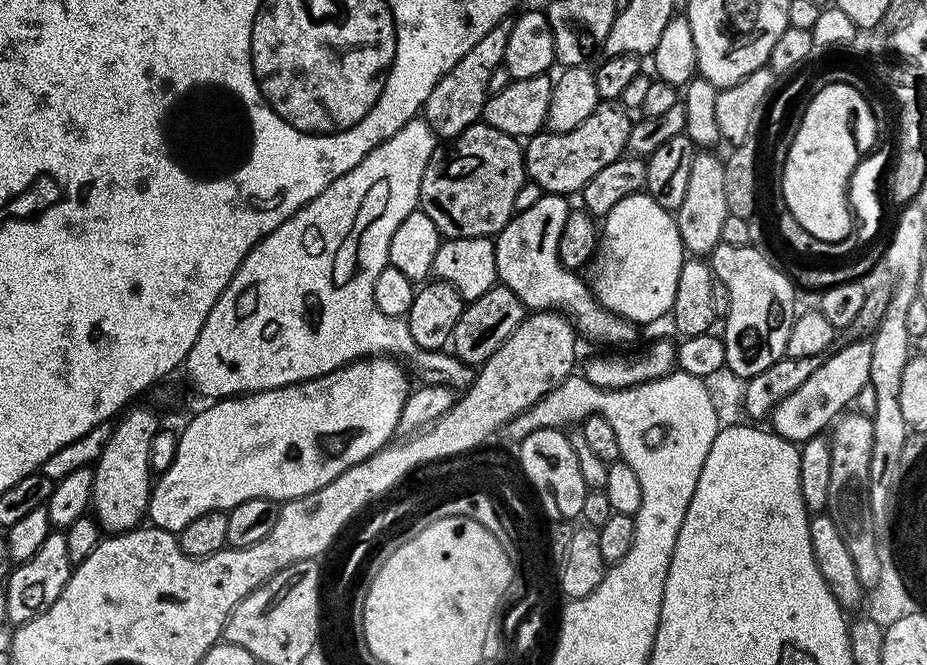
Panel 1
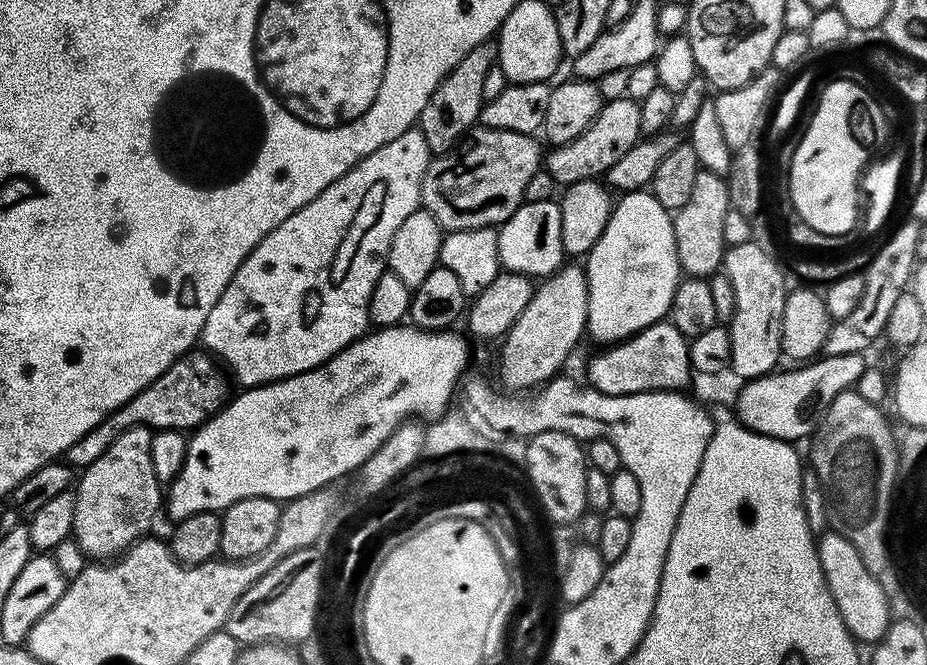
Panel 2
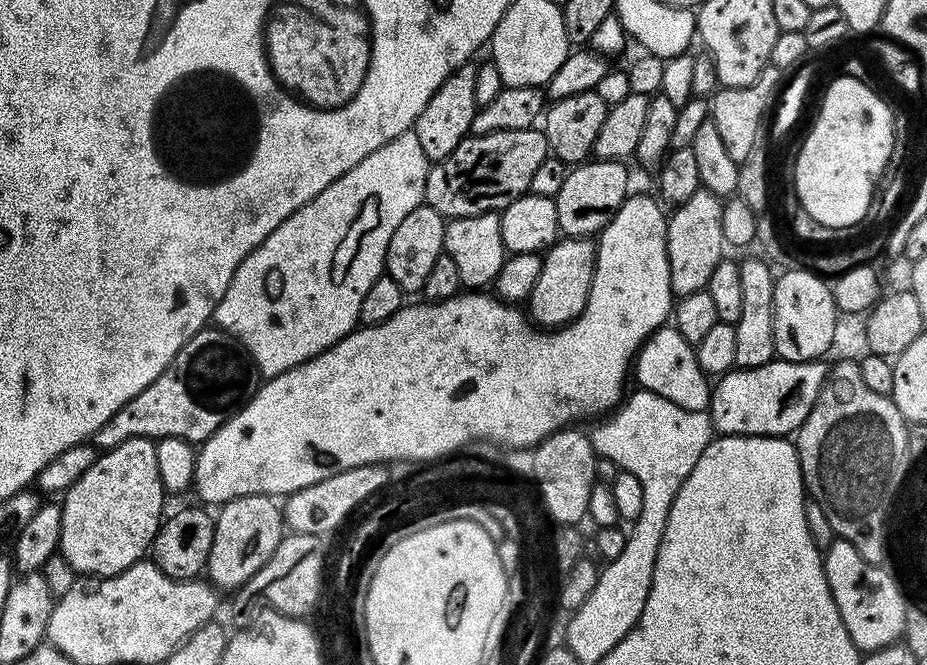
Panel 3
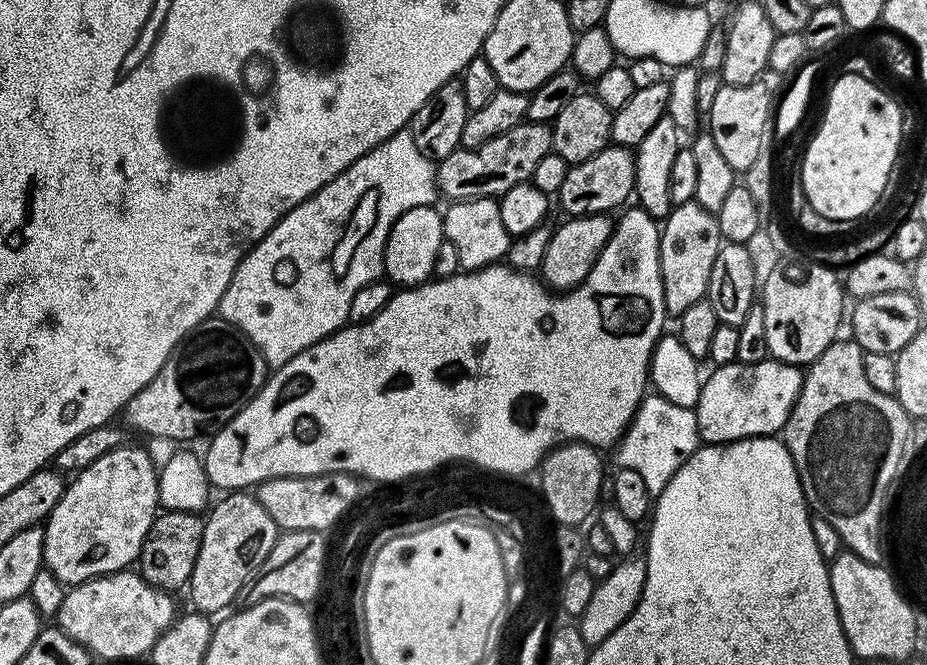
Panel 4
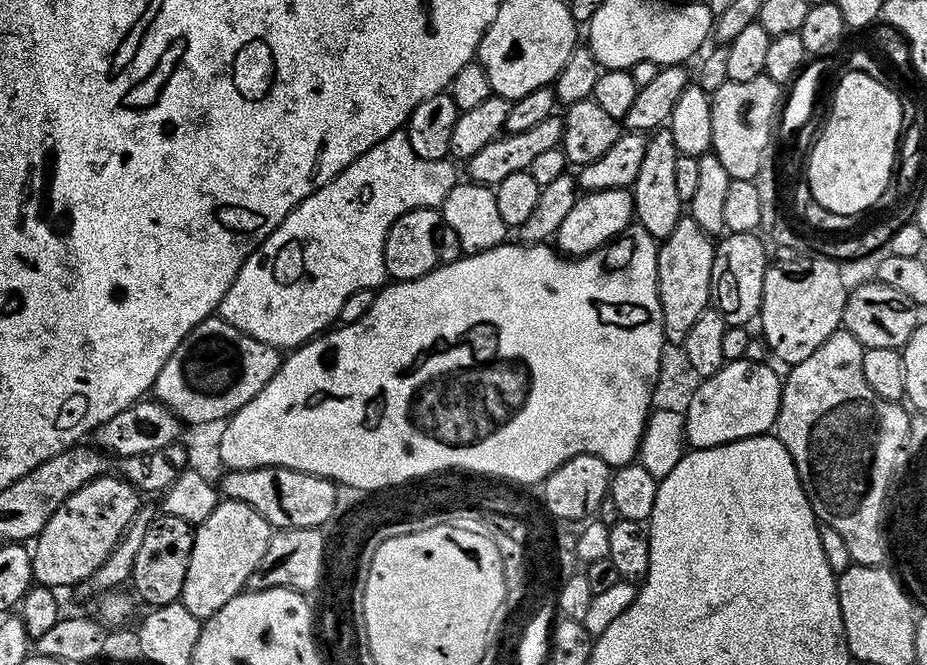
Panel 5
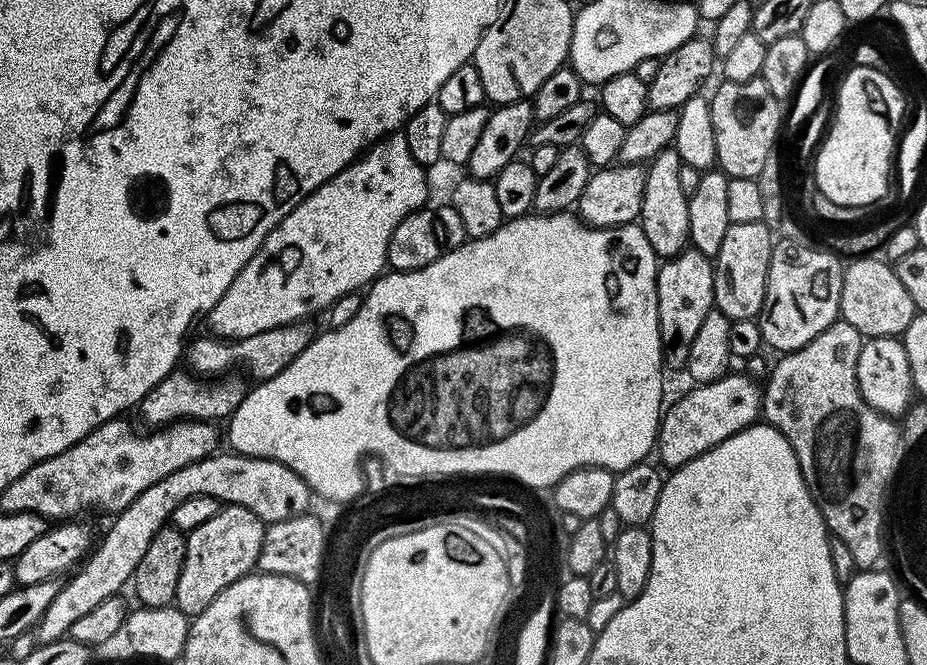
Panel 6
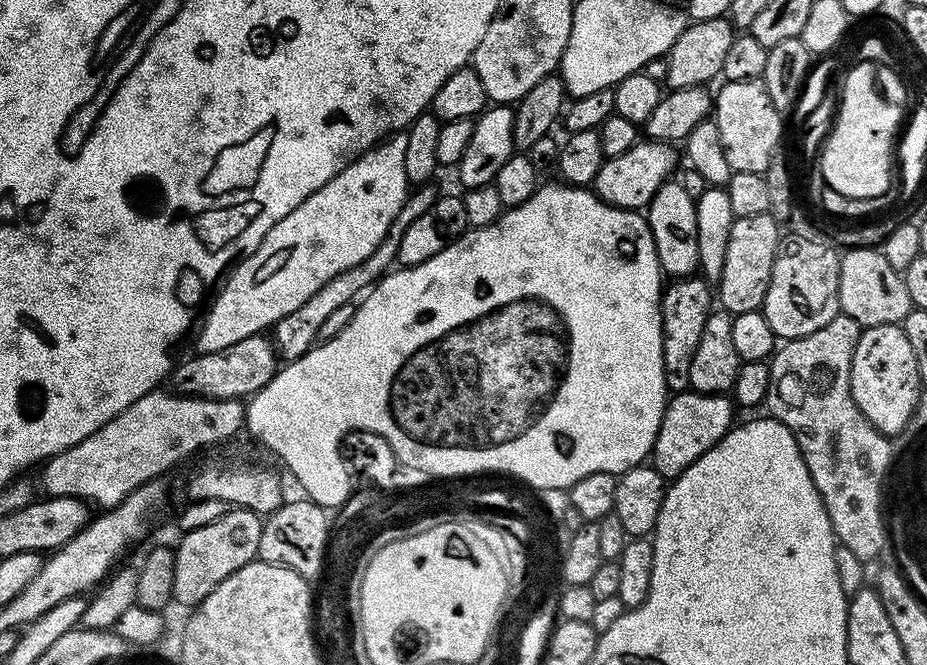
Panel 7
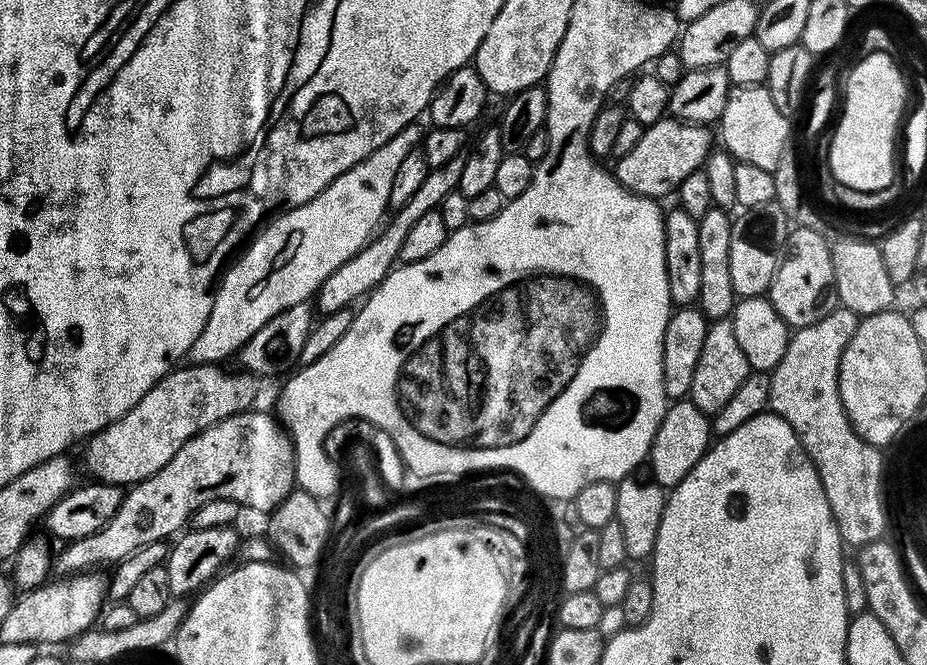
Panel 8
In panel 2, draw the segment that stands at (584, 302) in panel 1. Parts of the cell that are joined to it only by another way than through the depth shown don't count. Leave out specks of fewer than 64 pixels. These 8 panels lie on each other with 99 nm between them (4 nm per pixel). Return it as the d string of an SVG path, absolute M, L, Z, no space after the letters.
M555 199L542 202L525 202L518 210L514 210L511 218L498 228L498 258L500 267L506 272L517 272L523 276L543 278L557 272L565 263L566 253L562 246L562 214L560 205Z

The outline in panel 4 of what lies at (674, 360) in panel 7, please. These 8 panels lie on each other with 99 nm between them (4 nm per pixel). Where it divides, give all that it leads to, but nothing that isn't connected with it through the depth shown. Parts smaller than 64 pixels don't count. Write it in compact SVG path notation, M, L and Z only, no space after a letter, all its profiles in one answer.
M695 200L677 204L664 217L660 229L660 273L664 310L669 317L679 318L694 302L705 299L710 286L710 273L714 270L714 258L722 243L716 213L706 210Z

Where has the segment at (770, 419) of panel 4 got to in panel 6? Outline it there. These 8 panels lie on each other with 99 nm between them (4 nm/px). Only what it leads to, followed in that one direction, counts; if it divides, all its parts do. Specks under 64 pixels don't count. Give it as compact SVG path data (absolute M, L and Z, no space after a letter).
M729 374L709 384L692 386L680 401L669 403L660 417L660 434L655 446L655 451L660 452L659 463L668 470L681 468L726 438L757 423L761 416L762 388L748 376Z

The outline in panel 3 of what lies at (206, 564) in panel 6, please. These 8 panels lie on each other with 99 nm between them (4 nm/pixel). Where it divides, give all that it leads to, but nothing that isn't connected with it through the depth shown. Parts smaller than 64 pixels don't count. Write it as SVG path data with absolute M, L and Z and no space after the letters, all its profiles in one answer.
M239 496L219 505L214 519L214 546L210 546L206 576L217 589L235 590L258 574L270 554L278 550L286 535L284 514L271 496Z

